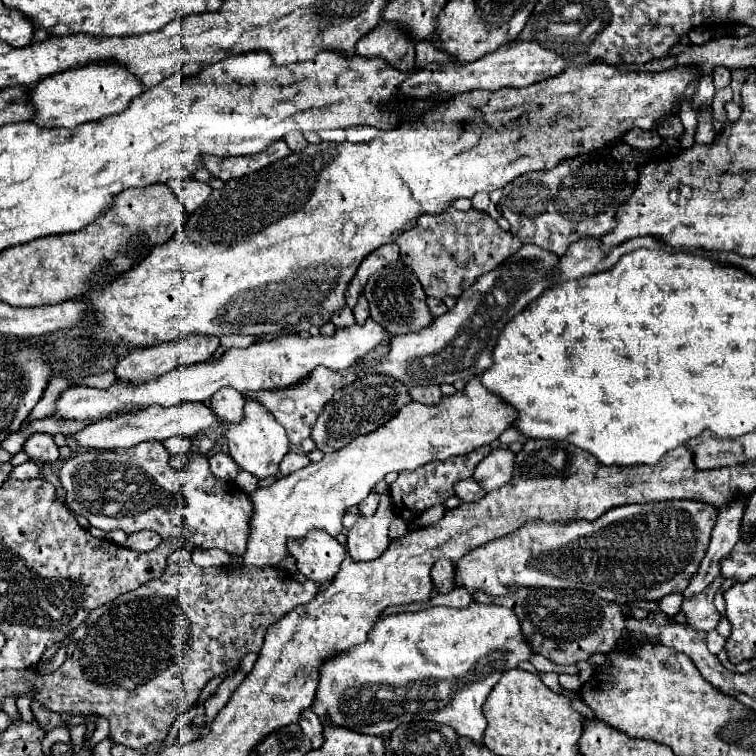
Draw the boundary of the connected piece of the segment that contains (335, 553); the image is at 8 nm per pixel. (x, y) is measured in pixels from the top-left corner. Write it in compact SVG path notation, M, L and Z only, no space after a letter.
M311 532L311 536L305 536L303 540L291 540L291 556L297 560L297 568L301 574L305 574L319 586L327 586L345 560L345 546L339 544L333 536L327 536L327 532Z

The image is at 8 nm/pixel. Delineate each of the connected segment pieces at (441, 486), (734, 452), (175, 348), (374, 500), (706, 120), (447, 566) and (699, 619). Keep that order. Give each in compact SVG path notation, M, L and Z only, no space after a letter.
M483 446L467 456L453 456L447 458L443 462L435 462L435 464L425 464L417 470L405 470L399 472L399 478L389 486L389 494L397 506L397 510L401 512L411 512L411 514L421 514L423 510L435 506L435 504L443 504L449 496L453 496L453 484L465 478L473 476L475 466L489 454L491 446Z
M703 430L695 440L687 440L685 446L693 452L693 462L699 470L723 468L755 458L745 456L743 440L721 440L715 438L711 430Z
M185 336L177 342L167 342L159 344L155 348L145 348L145 350L133 350L129 352L115 368L115 374L119 382L129 382L129 384L143 384L147 380L155 380L157 376L163 376L165 372L171 372L179 366L189 366L197 362L205 362L215 350L219 348L219 340L215 336Z
M371 492L371 496L367 496L367 500L363 500L363 504L359 504L361 514L363 516L373 516L377 506L379 506L379 498L381 498L379 492Z
M703 108L703 114L699 114L699 126L695 130L695 142L697 144L711 144L715 140L715 134L713 132L713 114L711 114L711 108Z
M437 560L431 568L431 578L437 586L437 592L447 594L453 590L453 562L451 560Z
M715 578L715 582L711 582L703 592L699 592L697 596L685 598L681 604L681 610L687 616L687 624L693 630L699 632L709 632L717 626L719 622L719 612L713 606L713 596L715 592L721 588L723 578Z

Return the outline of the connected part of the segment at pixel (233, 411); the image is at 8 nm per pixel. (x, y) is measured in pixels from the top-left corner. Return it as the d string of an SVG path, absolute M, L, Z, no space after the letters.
M223 386L221 390L217 390L211 398L211 408L215 410L215 414L223 420L223 422L235 422L241 420L243 416L243 394L237 392L235 388Z

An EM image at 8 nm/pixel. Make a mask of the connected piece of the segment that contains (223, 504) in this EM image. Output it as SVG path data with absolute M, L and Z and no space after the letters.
M147 440L127 450L89 450L67 458L57 478L65 488L65 504L77 516L85 516L91 526L105 532L123 530L131 534L139 530L153 530L163 540L183 538L187 544L195 544L197 548L221 548L229 554L245 552L245 542L249 536L251 500L235 482L217 480L209 470L207 458L199 452L189 454L189 464L185 470L175 470L169 464L169 454L163 444L155 440Z

